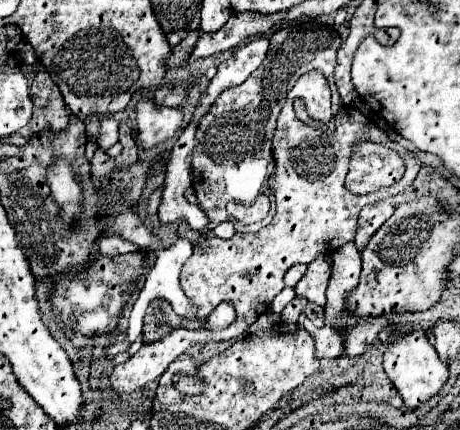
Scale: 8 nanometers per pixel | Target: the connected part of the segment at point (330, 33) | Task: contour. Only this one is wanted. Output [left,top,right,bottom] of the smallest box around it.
[191,20,341,230]

